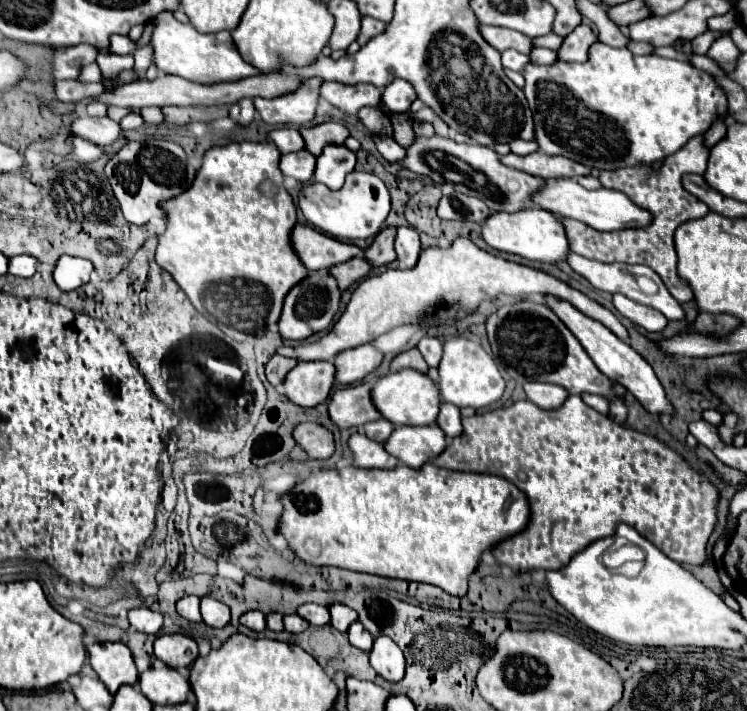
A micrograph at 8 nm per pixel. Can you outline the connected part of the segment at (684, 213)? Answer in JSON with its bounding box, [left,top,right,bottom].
[561,136,709,302]

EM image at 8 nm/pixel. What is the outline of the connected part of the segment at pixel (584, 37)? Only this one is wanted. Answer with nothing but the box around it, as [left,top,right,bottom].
[559,24,597,62]

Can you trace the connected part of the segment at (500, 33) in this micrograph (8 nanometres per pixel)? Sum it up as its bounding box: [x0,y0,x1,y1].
[481,26,533,54]

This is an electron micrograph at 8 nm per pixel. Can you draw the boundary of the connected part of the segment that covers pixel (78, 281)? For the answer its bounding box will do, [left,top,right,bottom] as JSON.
[53,256,93,292]

